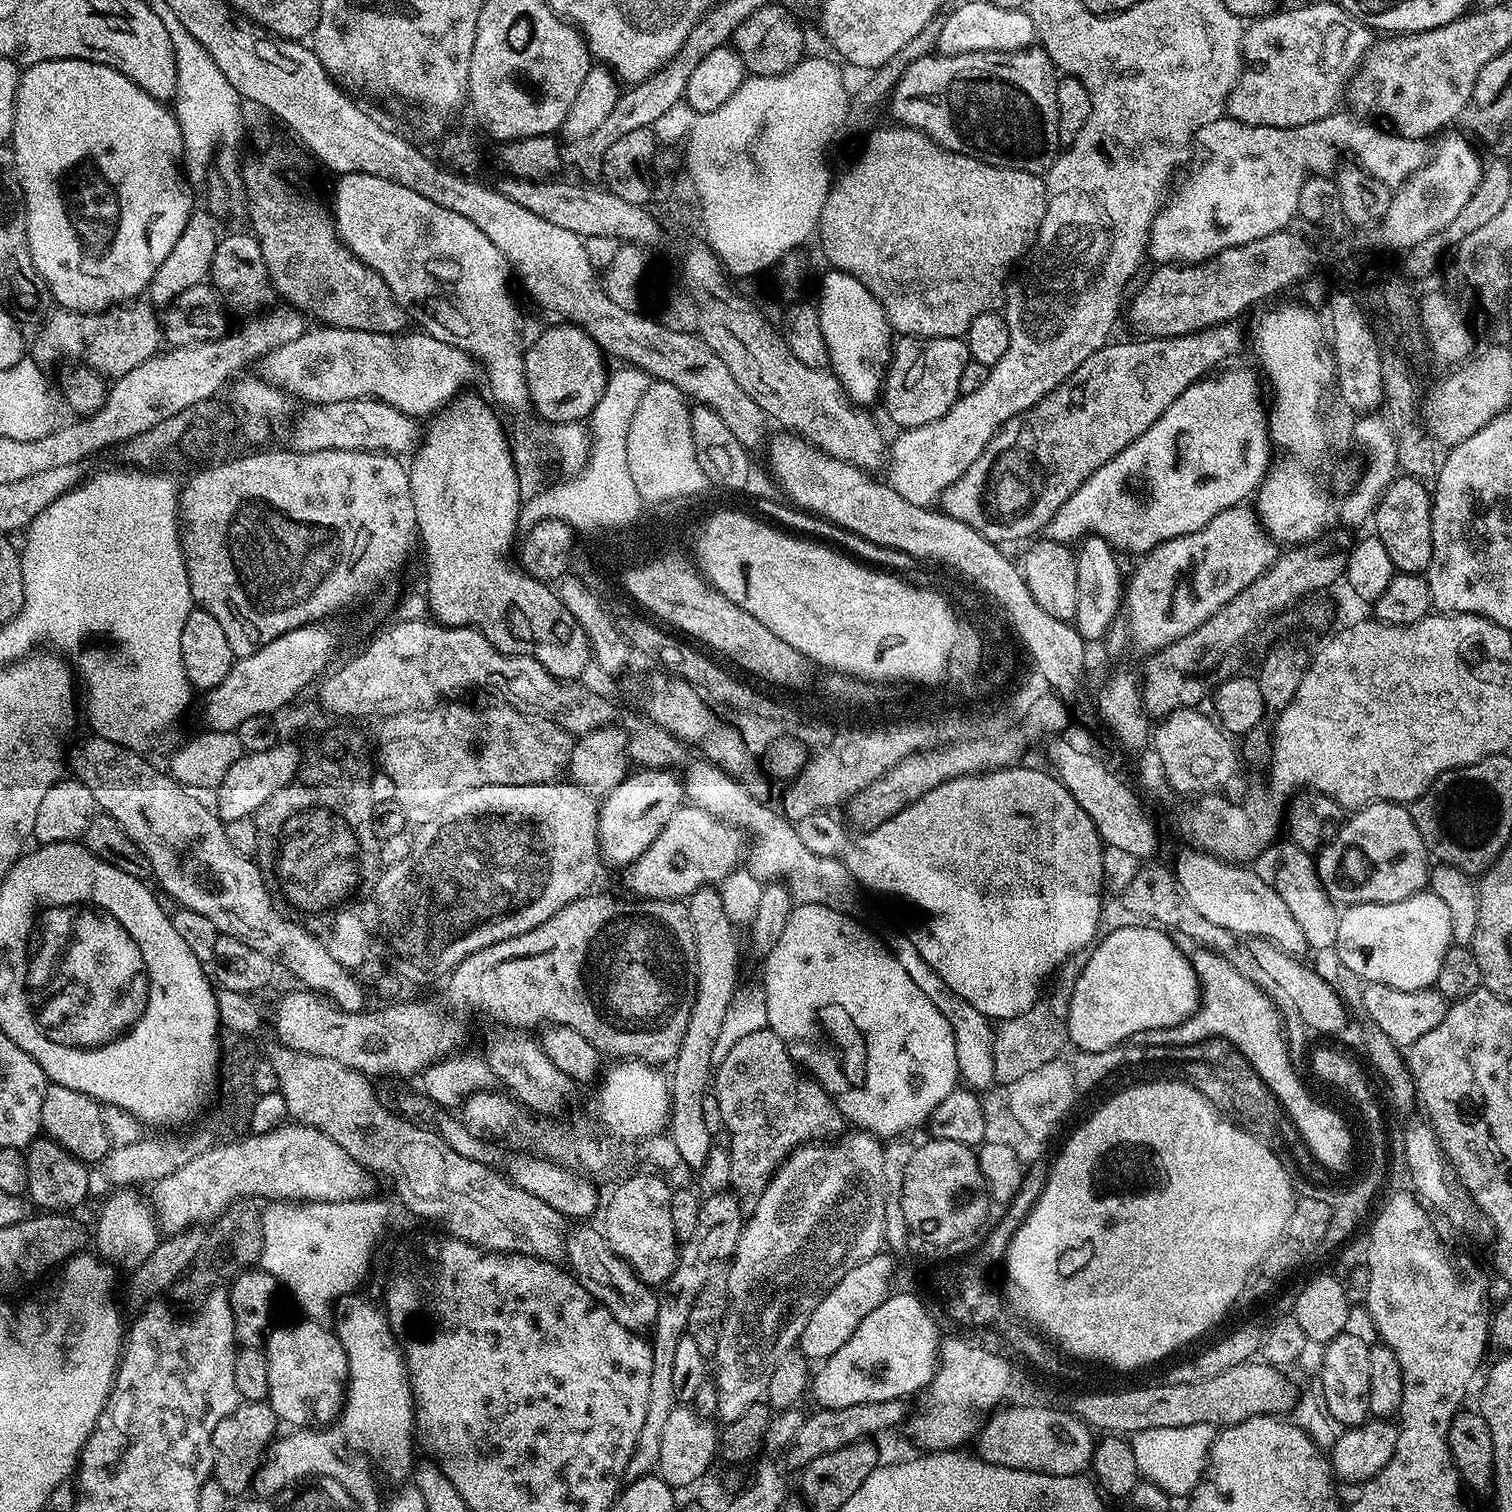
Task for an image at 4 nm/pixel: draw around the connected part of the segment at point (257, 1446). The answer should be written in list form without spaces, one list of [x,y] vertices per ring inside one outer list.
[[[240,1401],[234,1411],[226,1418],[222,1418],[214,1428],[214,1438],[212,1439],[212,1449],[215,1451],[215,1466],[213,1468],[213,1477],[219,1485],[230,1496],[243,1495],[247,1487],[250,1488],[255,1481],[257,1472],[263,1464],[265,1454],[271,1443],[277,1437],[277,1428],[280,1427],[280,1421],[273,1412],[273,1408],[267,1404],[267,1401]]]

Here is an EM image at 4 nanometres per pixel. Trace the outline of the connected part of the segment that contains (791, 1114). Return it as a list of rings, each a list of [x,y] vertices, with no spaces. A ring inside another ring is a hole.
[[[767,1026],[734,1042],[715,1069],[715,1084],[716,1104],[732,1135],[731,1175],[736,1180],[771,1180],[795,1148],[827,1137],[828,1128],[842,1120],[827,1090],[801,1071],[788,1045]]]

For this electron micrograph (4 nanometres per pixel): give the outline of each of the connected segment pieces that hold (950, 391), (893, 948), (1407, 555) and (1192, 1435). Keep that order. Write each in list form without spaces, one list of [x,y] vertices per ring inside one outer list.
[[[916,338],[897,339],[882,389],[882,405],[889,418],[896,420],[900,430],[942,418],[961,397],[960,379],[969,359],[968,345],[960,338],[928,338],[923,343]]]
[[[907,935],[890,937],[889,940],[886,940],[886,947],[898,962],[898,966],[902,966],[902,970],[906,970],[906,974],[910,976],[910,982],[926,998],[935,1000],[938,1010],[946,1018],[946,1022],[950,1024],[950,1030],[957,1039],[957,1047],[960,1051],[958,1066],[960,1067],[960,1076],[963,1083],[976,1090],[981,1090],[980,1088],[982,1090],[987,1089],[993,1080],[995,1070],[995,1060],[992,1057],[994,1028],[989,1017],[983,1016],[977,1008],[970,1006],[970,1002],[962,999],[957,992],[951,991],[947,982],[929,966],[926,958],[922,958],[922,954],[918,954],[918,950],[913,946],[911,939]]]
[[[1400,474],[1384,489],[1374,509],[1374,535],[1386,546],[1397,573],[1423,573],[1432,562],[1432,498],[1430,488],[1412,476]]]
[[[1202,1423],[1180,1427],[1152,1427],[1135,1433],[1131,1445],[1141,1477],[1154,1482],[1171,1497],[1187,1497],[1203,1479],[1215,1433],[1213,1425]]]

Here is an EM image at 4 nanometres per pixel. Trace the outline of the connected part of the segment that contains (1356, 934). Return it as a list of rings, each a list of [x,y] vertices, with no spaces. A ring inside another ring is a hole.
[[[1431,890],[1416,892],[1410,898],[1399,900],[1398,902],[1386,902],[1385,904],[1350,904],[1347,905],[1339,913],[1337,922],[1337,954],[1342,958],[1345,966],[1353,971],[1354,974],[1369,984],[1385,984],[1386,986],[1394,986],[1398,990],[1422,990],[1423,988],[1433,987],[1438,978],[1438,970],[1442,970],[1442,958],[1446,958],[1446,950],[1453,947],[1452,927],[1450,926],[1450,909],[1442,902],[1442,898],[1438,898],[1438,894],[1434,894]]]

